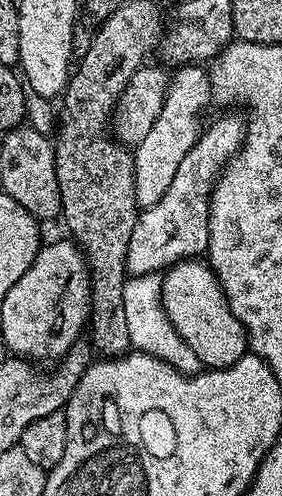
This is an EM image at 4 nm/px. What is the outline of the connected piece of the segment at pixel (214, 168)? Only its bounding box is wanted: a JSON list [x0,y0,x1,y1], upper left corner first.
[126,117,246,276]

